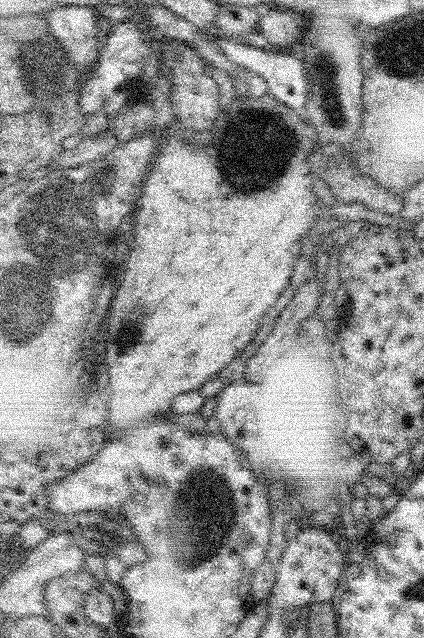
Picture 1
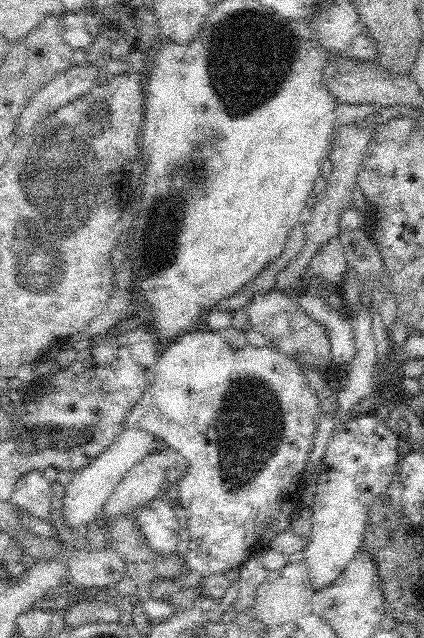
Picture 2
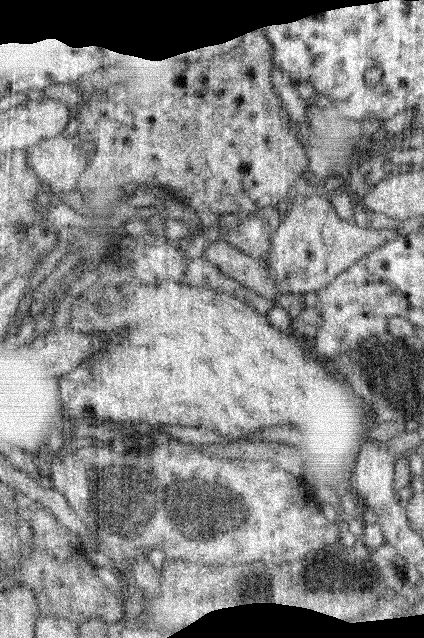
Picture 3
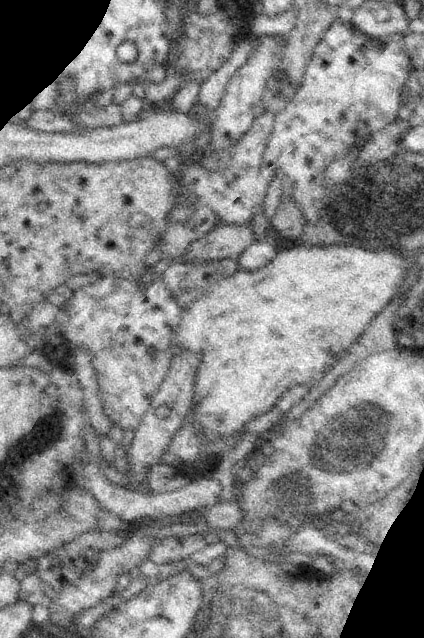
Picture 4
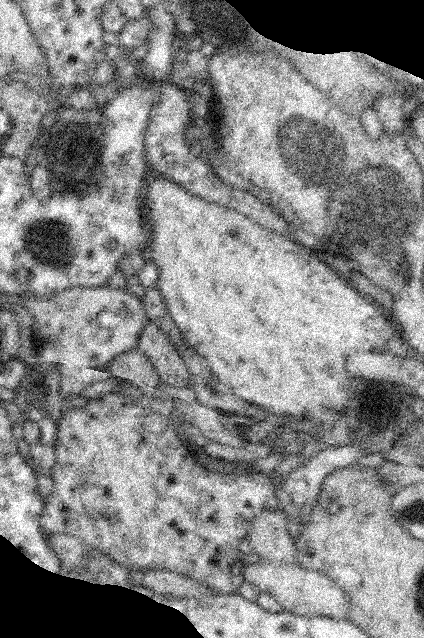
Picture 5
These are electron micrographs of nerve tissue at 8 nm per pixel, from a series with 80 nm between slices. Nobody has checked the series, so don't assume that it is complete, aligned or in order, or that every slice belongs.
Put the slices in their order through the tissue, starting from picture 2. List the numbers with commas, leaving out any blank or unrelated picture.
2, 1, 5, 3, 4

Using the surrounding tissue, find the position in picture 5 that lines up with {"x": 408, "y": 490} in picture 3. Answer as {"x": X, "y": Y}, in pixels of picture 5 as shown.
{"x": 129, "y": 62}

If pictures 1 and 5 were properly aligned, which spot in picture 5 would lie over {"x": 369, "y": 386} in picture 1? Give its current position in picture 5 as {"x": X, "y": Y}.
{"x": 130, "y": 458}

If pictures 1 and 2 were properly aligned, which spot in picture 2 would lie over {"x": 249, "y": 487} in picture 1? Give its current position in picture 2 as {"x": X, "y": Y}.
{"x": 295, "y": 400}

